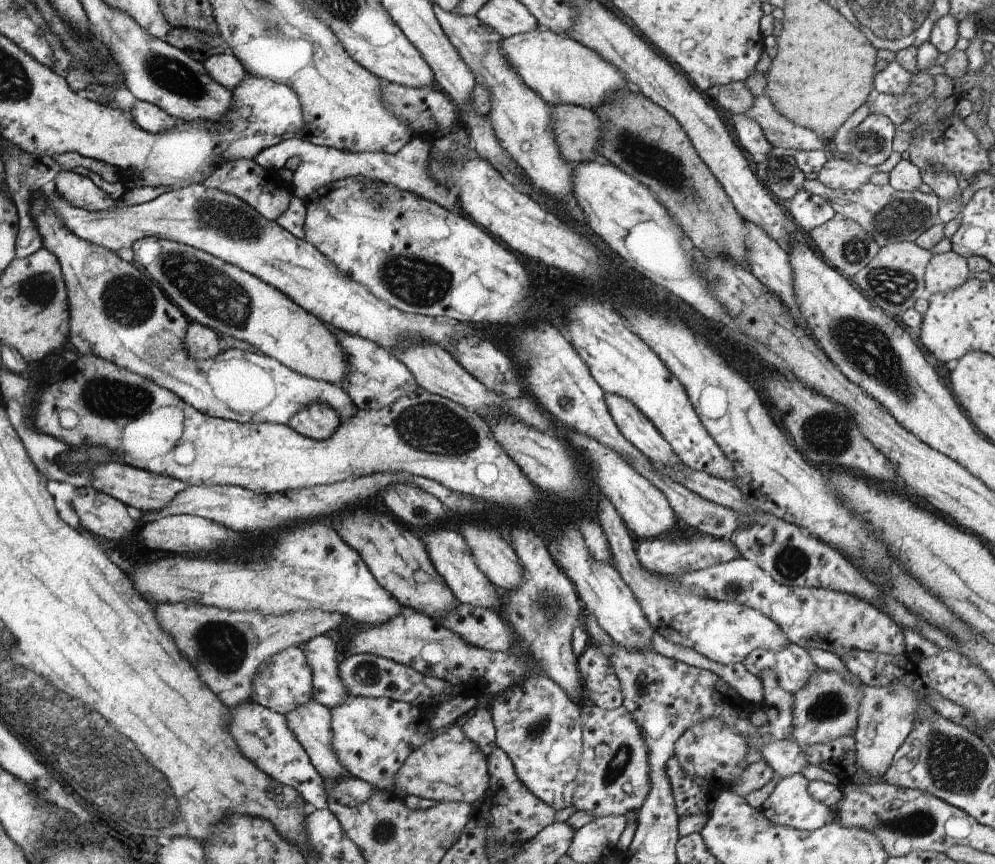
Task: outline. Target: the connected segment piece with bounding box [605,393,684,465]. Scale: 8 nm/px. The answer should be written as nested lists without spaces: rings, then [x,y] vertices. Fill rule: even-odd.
[[[605,393],[605,401],[624,438],[646,458],[665,465],[684,465],[661,432],[631,400],[617,394]]]

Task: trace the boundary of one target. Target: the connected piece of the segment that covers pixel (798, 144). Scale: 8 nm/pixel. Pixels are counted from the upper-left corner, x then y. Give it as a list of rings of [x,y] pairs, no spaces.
[[[764,94],[754,98],[752,106],[744,114],[760,125],[763,136],[772,146],[793,151],[823,150],[822,139],[812,130],[796,126],[782,116],[774,108],[770,97]]]

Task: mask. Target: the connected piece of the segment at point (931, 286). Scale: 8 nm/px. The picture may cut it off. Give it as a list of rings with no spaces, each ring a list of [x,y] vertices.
[[[949,251],[932,255],[926,265],[925,285],[930,292],[948,292],[971,278],[967,258]]]

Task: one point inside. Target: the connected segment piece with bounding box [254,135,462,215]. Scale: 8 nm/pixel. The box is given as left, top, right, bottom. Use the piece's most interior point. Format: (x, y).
(407, 169)

